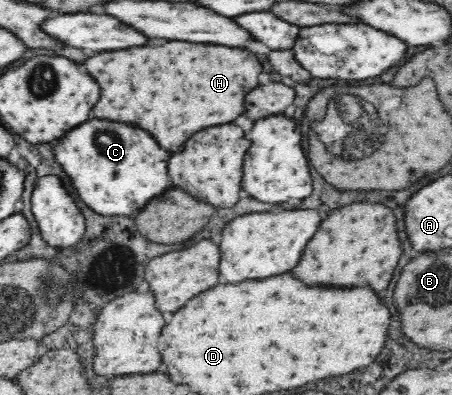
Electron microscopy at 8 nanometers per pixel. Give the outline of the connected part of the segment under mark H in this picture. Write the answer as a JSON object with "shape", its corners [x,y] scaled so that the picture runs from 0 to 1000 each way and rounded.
{"shape":[[[372,104],[367,114],[350,119],[288,119],[274,129],[217,134],[186,154],[186,175],[221,220],[221,251],[204,271],[208,301],[283,311],[292,322],[319,327],[345,352],[358,377],[394,382],[403,362],[434,332],[478,311],[509,311],[535,286],[535,251],[553,225],[571,215],[580,165],[558,134],[540,124]]]}

